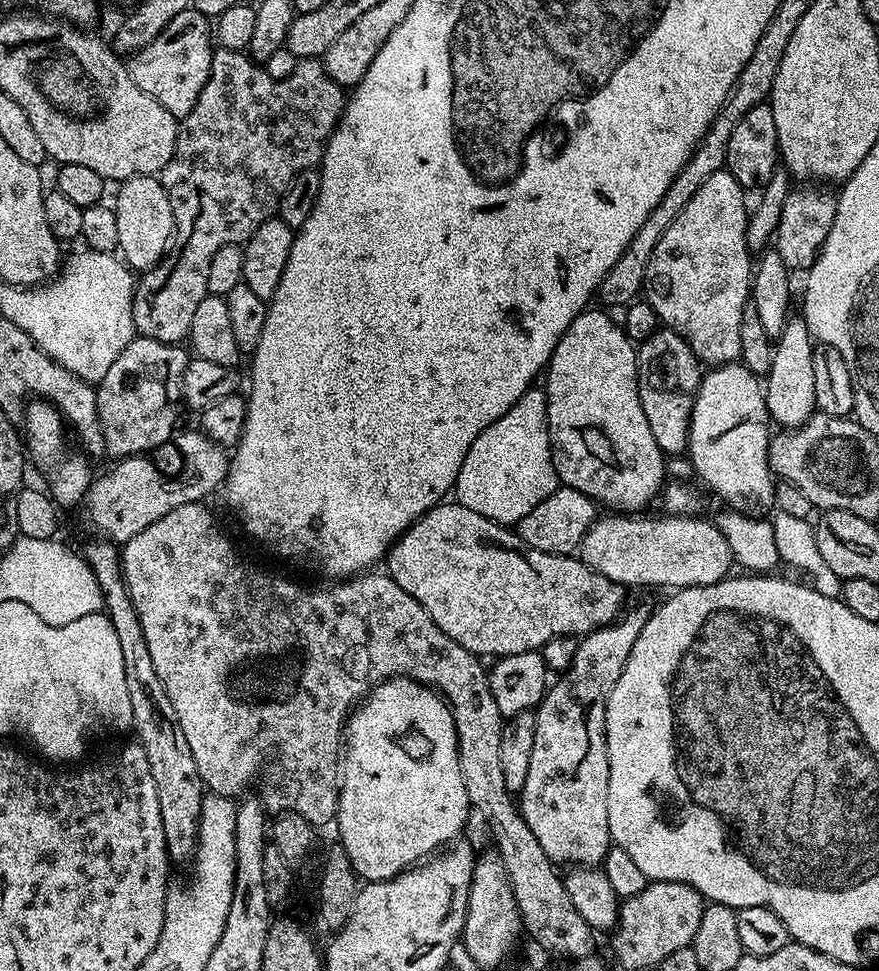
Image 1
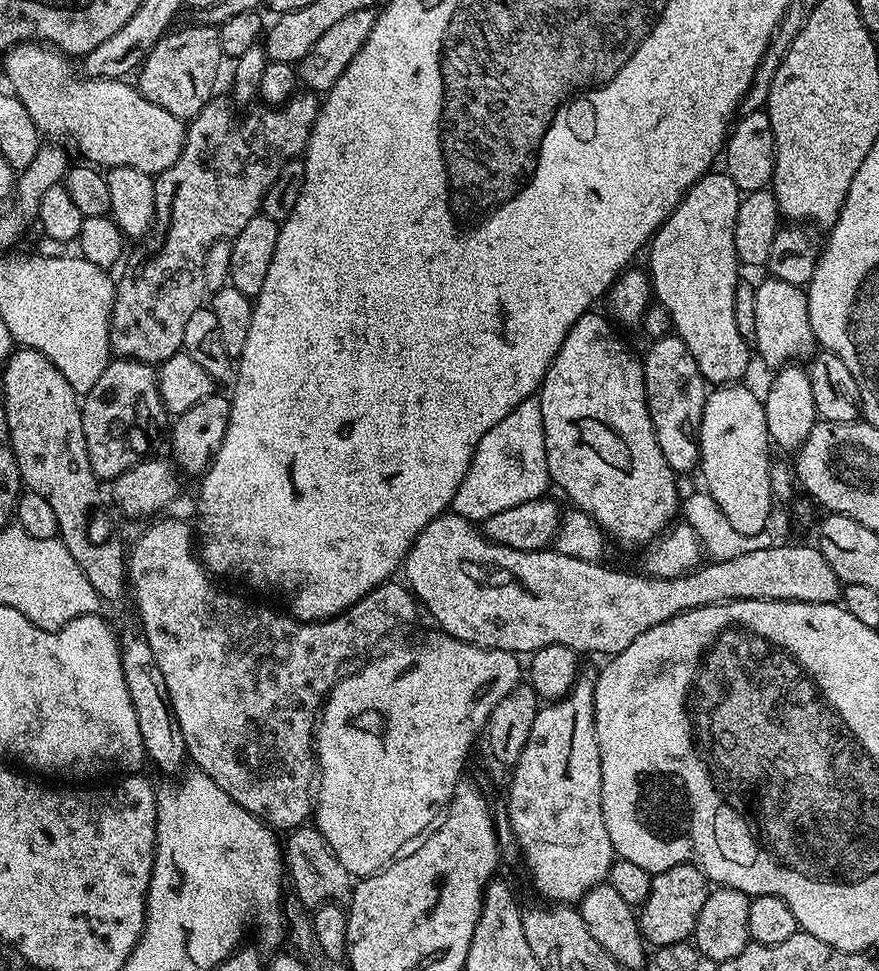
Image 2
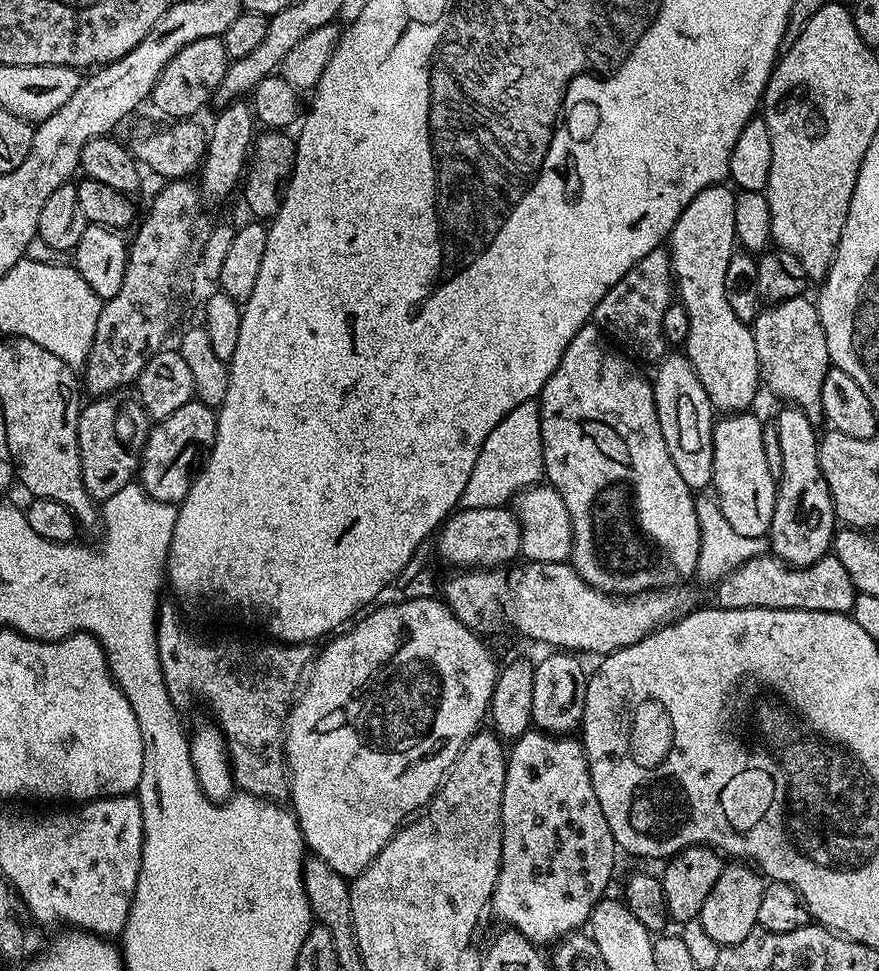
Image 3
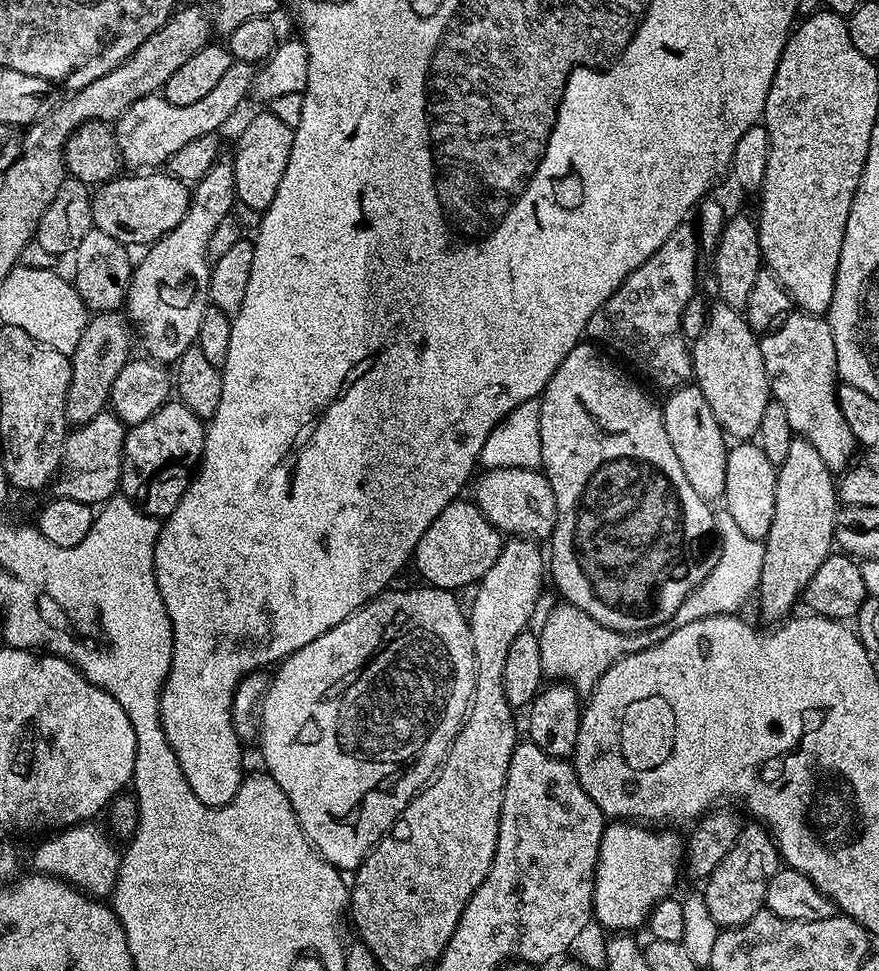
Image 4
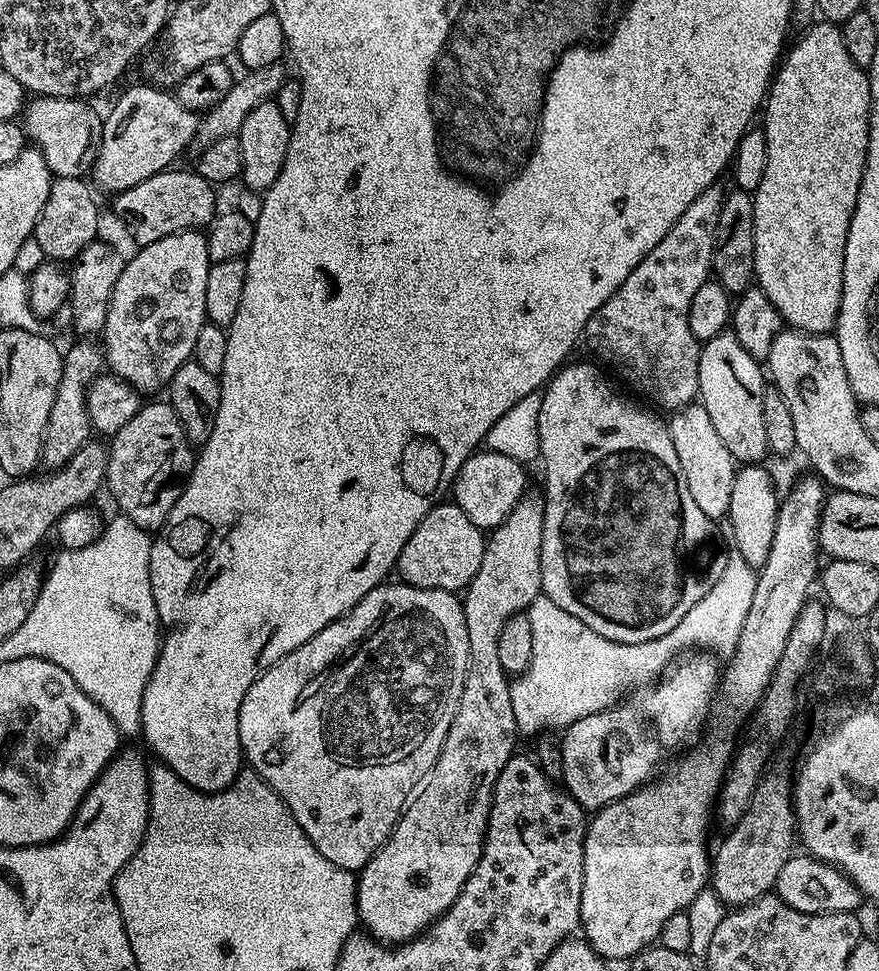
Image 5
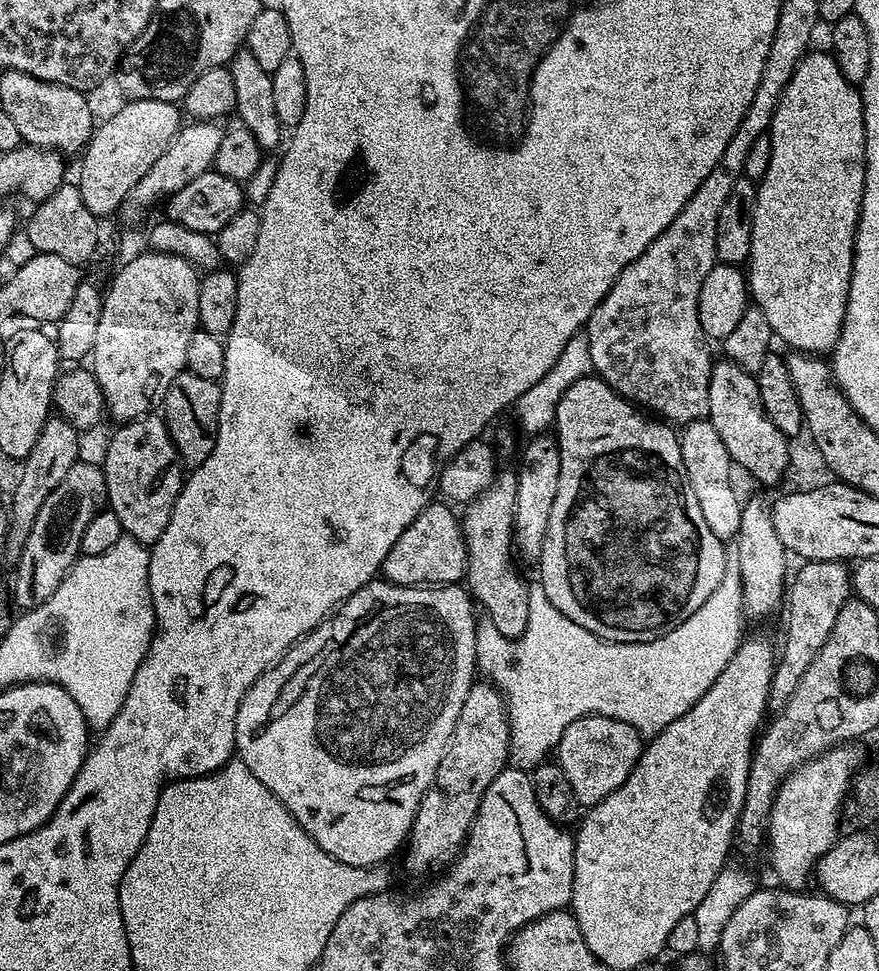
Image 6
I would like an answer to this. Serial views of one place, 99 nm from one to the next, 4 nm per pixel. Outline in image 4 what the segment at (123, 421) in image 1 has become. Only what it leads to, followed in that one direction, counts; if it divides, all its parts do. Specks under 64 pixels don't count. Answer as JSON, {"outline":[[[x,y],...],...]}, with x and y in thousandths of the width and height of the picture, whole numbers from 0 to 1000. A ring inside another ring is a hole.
{"outline":[[[126,422],[114,424],[102,430],[102,435],[85,438],[73,452],[71,489],[63,495],[63,506],[75,513],[84,513],[84,517],[106,521],[117,520],[118,516],[133,510],[139,488],[142,444],[143,438]]]}

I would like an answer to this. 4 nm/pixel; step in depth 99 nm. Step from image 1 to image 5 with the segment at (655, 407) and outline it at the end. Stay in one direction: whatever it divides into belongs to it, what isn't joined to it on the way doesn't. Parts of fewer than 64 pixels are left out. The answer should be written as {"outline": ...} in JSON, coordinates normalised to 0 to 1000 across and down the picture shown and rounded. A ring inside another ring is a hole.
{"outline":[[[785,415],[779,420],[768,421],[763,428],[765,433],[759,434],[760,446],[767,455],[771,476],[776,479],[776,488],[780,488],[780,501],[785,501],[785,509],[790,512],[790,517],[799,524],[799,529],[803,529],[803,533],[808,533],[811,538],[823,537],[830,525],[830,505],[835,505],[840,475],[830,468],[830,463],[826,463],[826,455],[821,455],[817,443],[812,443],[812,434],[809,433],[808,426],[803,426],[800,416]]]}

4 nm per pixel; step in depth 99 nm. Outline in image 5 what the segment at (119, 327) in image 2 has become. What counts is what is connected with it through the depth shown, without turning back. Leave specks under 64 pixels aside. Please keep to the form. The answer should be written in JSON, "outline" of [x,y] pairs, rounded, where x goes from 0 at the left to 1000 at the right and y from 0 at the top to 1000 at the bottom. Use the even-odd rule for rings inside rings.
{"outline":[[[91,348],[78,363],[72,364],[71,389],[66,393],[66,406],[61,406],[61,418],[57,418],[57,430],[52,435],[50,458],[46,464],[46,478],[52,480],[51,483],[63,484],[80,476],[91,460],[101,456],[104,449],[100,448],[106,448],[107,442],[98,422],[98,406],[101,398],[115,386],[121,372],[117,357],[105,350],[108,349]]]}

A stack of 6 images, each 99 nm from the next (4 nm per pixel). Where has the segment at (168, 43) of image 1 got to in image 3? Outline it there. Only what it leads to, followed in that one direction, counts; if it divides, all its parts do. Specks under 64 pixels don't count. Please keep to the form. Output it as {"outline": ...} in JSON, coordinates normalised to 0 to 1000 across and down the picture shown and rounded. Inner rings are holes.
{"outline":[[[249,37],[225,39],[225,43],[207,47],[207,51],[203,51],[203,56],[198,56],[198,60],[193,60],[193,64],[189,64],[189,68],[180,76],[180,84],[175,84],[171,107],[184,118],[191,119],[187,122],[222,120],[222,115],[228,115],[237,106],[242,106],[261,65],[257,47]]]}

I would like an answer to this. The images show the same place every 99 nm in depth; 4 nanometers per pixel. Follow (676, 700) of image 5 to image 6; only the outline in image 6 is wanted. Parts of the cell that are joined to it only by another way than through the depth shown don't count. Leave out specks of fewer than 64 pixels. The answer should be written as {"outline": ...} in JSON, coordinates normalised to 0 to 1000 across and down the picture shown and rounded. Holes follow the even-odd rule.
{"outline":[[[663,737],[651,740],[644,748],[635,767],[635,786],[653,814],[653,822],[661,830],[685,826],[721,793],[730,773],[730,759],[712,744],[703,744],[688,737]]]}

